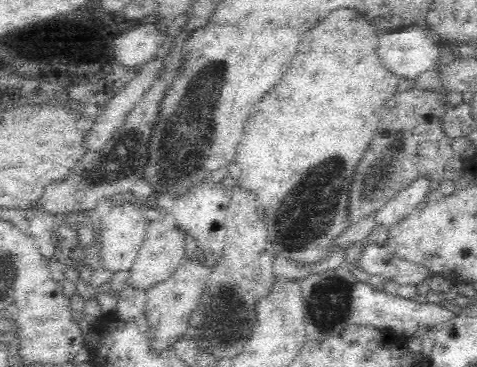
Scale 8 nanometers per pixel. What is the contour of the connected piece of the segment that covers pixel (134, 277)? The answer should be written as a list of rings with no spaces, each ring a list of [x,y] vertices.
[[[156,221],[145,222],[144,239],[136,257],[134,257],[134,263],[130,266],[126,287],[145,292],[153,285],[168,279],[184,261],[184,247],[184,238],[176,228],[168,228]]]

